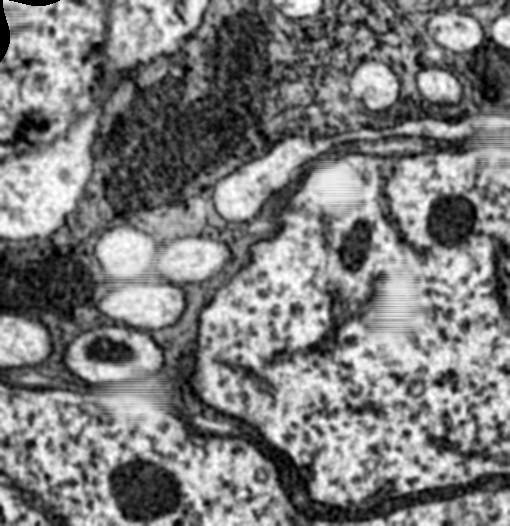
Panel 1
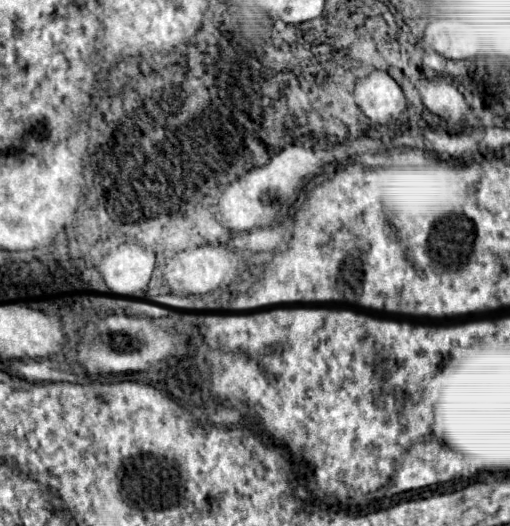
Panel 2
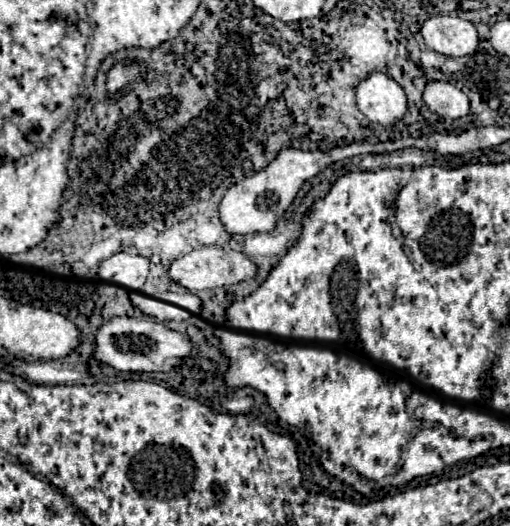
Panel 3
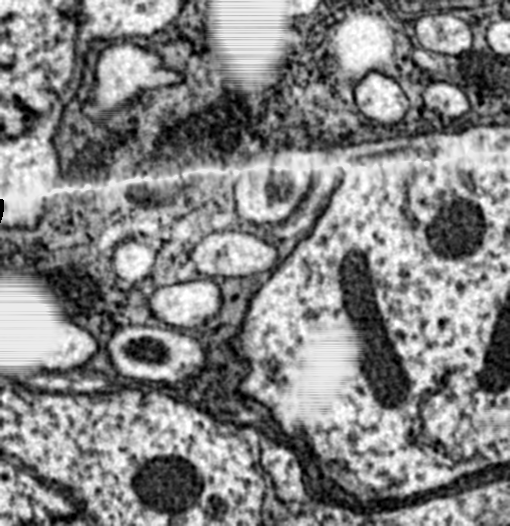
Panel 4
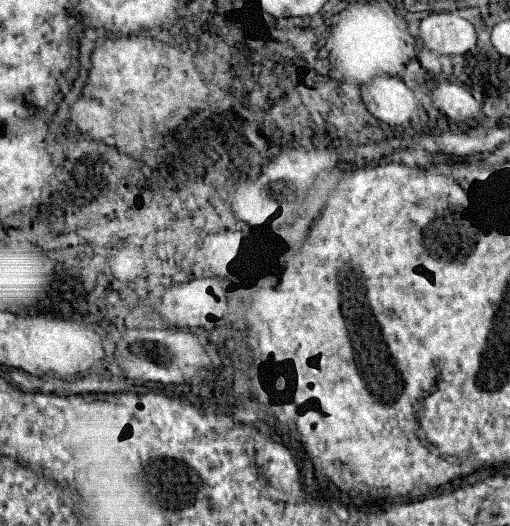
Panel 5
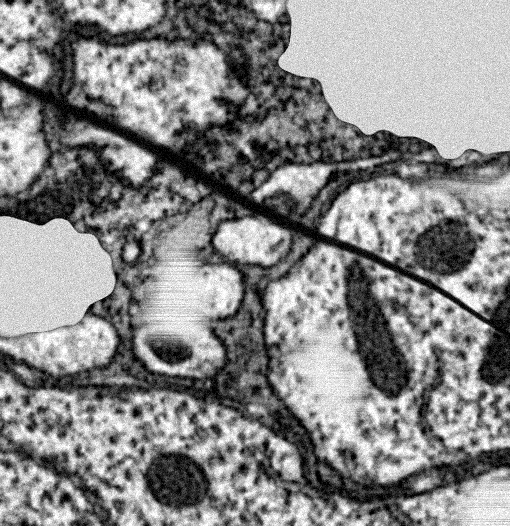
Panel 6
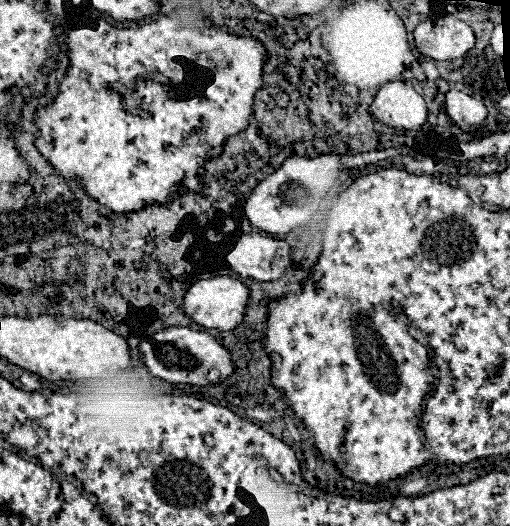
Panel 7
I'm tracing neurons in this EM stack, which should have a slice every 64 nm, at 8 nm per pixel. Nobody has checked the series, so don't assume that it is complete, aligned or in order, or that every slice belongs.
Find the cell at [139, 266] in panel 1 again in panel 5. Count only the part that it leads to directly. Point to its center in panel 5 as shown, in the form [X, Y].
[127, 263]

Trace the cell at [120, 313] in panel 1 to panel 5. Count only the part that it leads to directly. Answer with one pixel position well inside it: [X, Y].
[201, 302]

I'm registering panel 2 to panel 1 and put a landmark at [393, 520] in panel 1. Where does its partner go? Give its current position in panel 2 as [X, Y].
[393, 516]

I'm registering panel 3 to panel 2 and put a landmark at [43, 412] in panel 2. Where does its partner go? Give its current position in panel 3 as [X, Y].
[46, 411]

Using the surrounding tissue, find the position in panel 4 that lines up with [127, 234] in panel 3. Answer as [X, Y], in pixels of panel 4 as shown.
[137, 218]

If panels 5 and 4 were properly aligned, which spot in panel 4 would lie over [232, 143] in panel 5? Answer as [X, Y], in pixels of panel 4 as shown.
[227, 144]

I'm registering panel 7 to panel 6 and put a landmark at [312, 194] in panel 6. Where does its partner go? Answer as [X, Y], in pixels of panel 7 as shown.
[318, 183]

